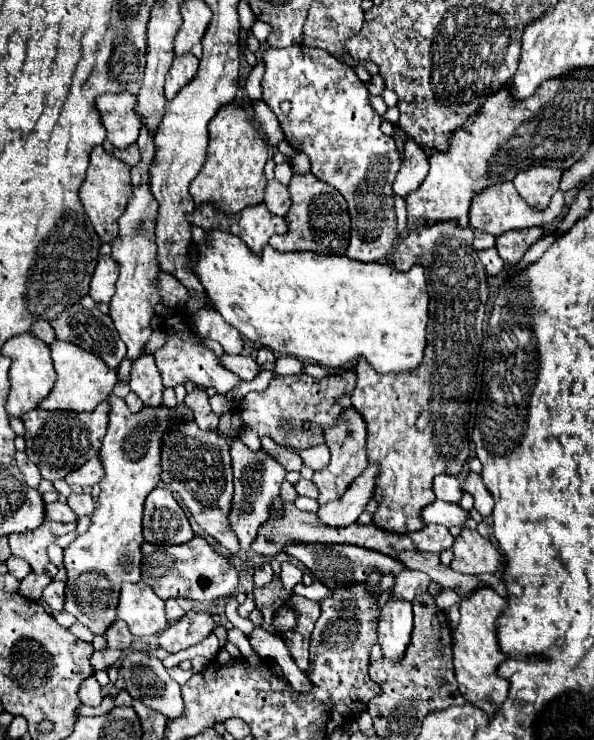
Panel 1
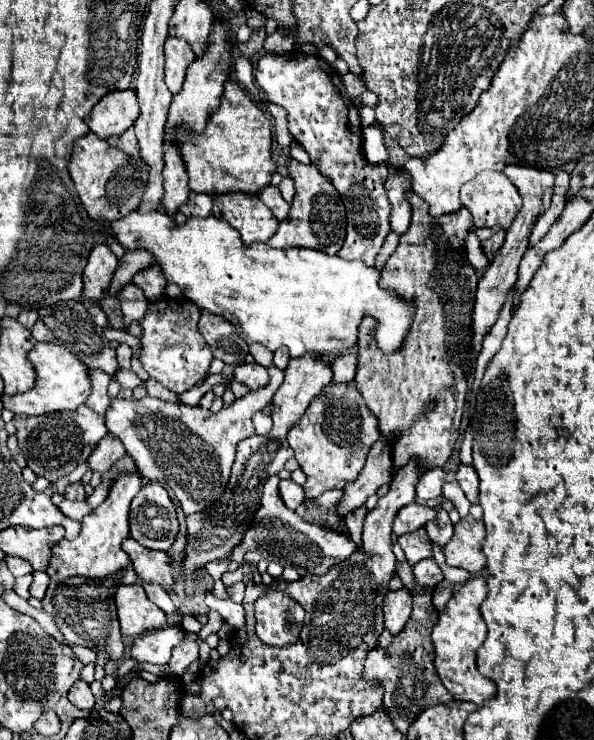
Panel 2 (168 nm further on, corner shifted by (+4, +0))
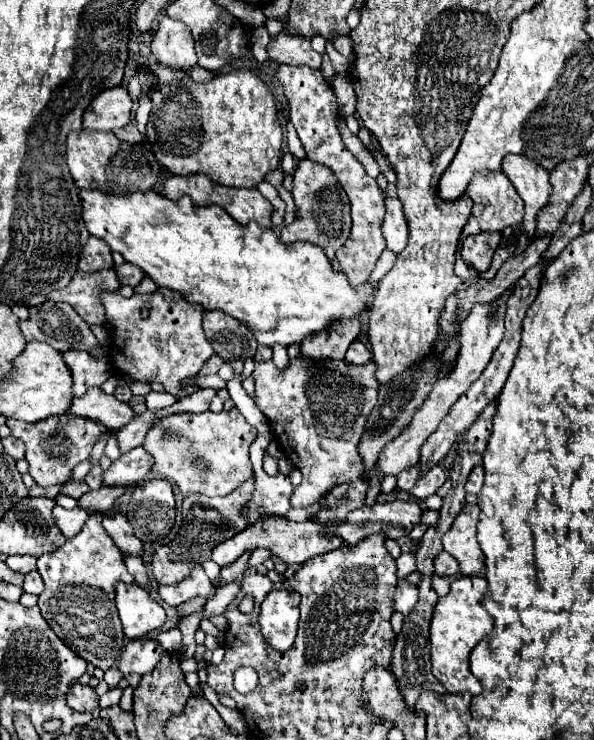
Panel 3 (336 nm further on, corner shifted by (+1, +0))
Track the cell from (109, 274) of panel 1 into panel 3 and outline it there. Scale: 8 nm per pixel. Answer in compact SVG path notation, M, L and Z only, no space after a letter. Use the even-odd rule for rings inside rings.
M91 237L87 245L83 247L79 269L85 273L95 273L101 269L111 269L111 267L113 267L113 257L111 257L109 245L97 237Z

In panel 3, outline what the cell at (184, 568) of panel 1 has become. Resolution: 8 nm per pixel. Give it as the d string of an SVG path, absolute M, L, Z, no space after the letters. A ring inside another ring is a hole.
M115 515L113 519L105 517L103 519L103 527L107 529L107 533L115 541L115 545L121 549L121 553L137 555L137 557L143 555L143 543L135 537L131 525L125 521L123 515Z

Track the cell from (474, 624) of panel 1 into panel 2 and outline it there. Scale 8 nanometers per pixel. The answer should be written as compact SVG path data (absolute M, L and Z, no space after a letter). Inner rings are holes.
M470 577L460 589L454 591L454 595L446 603L444 611L438 615L438 621L432 629L434 665L440 681L452 693L454 699L470 701L470 703L476 703L478 707L484 705L484 701L488 701L496 693L496 685L490 679L480 677L476 669L476 649L486 639L486 623L480 615L480 605L486 599L486 595L488 595L486 579Z

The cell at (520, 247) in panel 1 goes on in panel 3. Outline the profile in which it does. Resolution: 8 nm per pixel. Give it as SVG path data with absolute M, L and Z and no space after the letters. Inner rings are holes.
M481 231L479 235L467 237L463 243L463 259L467 263L471 263L479 273L487 271L491 267L491 259L495 249L499 247L501 241L501 233L485 233Z

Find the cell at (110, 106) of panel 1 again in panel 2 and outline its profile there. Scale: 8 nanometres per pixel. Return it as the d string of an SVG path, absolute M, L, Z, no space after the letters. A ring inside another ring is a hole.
M132 89L110 91L86 115L86 125L98 137L108 139L110 135L120 135L132 127L138 113L138 99Z

